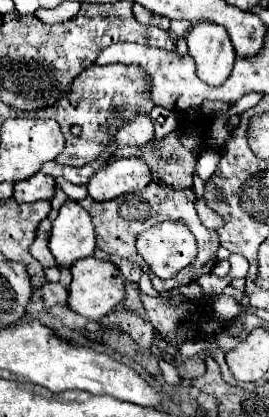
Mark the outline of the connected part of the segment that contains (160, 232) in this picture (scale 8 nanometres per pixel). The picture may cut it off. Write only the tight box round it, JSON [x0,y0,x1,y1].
[136,222,196,278]

